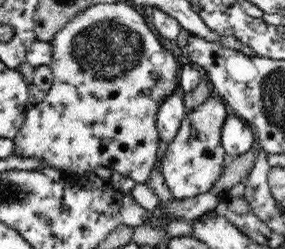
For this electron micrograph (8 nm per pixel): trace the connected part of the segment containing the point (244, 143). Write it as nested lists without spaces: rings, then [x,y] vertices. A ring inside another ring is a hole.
[[[229,115],[225,119],[221,140],[228,159],[239,156],[249,149],[257,149],[253,129],[244,119],[236,115]]]

